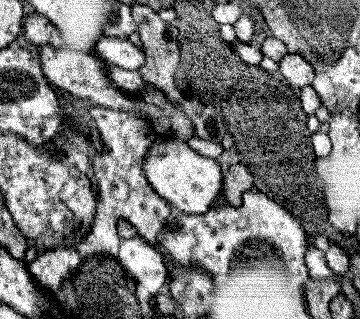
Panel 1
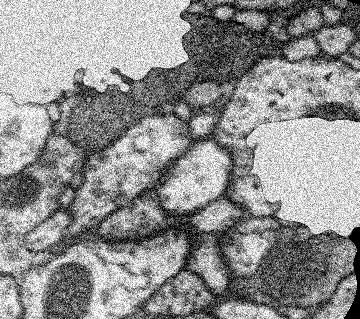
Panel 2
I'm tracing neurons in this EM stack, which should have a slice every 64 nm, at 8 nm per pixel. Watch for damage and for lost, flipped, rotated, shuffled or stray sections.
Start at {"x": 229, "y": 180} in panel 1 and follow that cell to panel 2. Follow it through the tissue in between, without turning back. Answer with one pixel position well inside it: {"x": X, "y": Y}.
{"x": 206, "y": 92}

